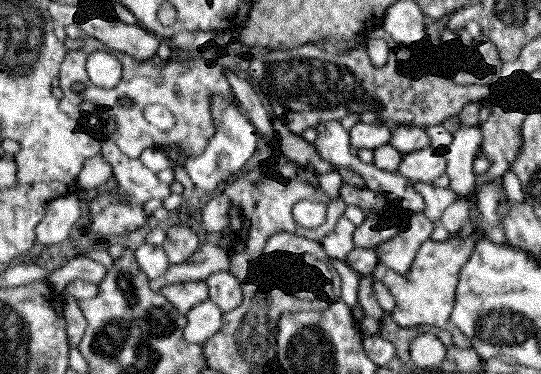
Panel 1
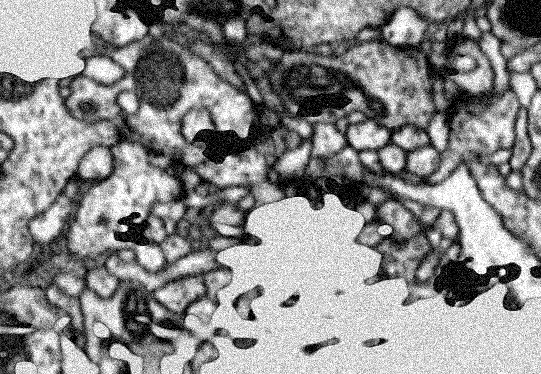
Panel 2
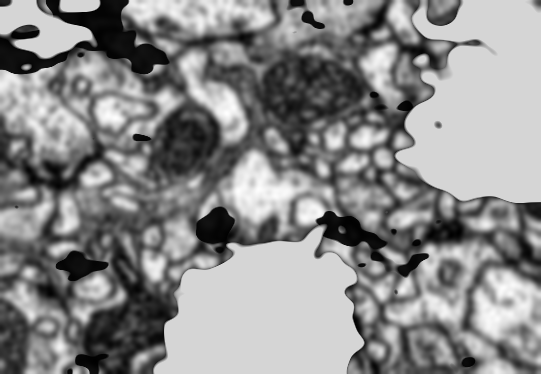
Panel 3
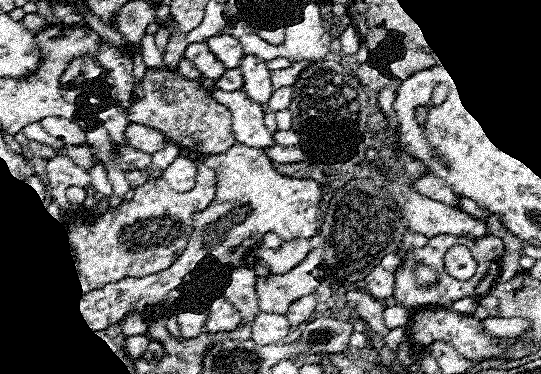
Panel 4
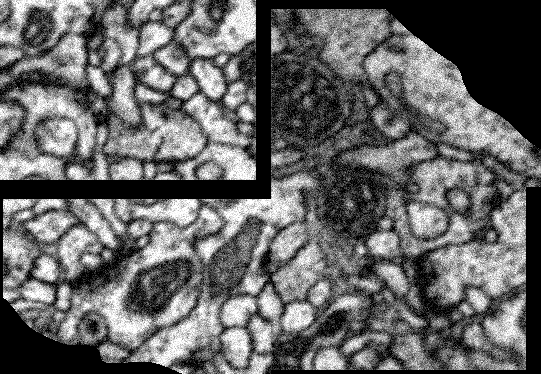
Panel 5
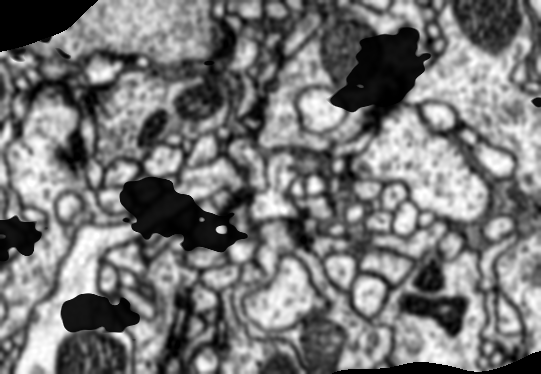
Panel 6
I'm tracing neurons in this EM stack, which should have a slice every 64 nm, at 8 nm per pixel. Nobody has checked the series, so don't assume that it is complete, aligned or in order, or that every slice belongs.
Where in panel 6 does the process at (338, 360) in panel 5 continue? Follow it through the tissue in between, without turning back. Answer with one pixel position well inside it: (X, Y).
(497, 228)

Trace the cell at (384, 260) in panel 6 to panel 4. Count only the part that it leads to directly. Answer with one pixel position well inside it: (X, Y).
(224, 318)

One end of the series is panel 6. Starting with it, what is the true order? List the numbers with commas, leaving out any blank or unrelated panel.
6, 2, 1, 3, 5, 4

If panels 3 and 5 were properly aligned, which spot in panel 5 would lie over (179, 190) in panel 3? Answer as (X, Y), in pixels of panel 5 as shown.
(325, 241)

